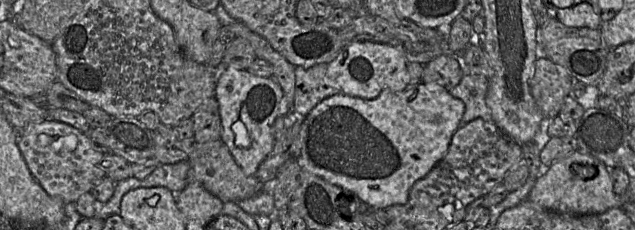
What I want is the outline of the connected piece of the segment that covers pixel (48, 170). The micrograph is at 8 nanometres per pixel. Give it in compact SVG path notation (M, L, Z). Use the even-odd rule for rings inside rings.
M46 119L17 130L17 134L19 150L33 177L50 196L59 198L65 204L76 202L81 195L91 192L107 176L103 168L104 154L93 145L87 134L68 124Z

